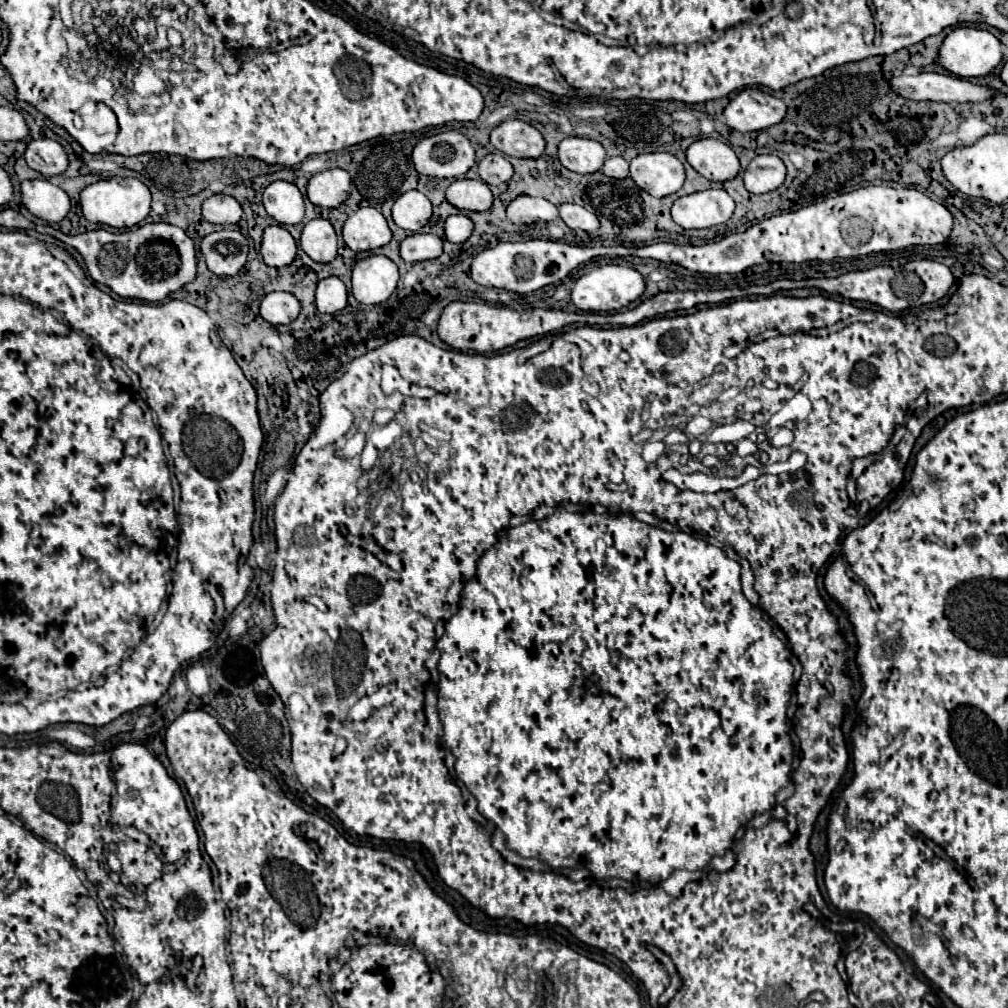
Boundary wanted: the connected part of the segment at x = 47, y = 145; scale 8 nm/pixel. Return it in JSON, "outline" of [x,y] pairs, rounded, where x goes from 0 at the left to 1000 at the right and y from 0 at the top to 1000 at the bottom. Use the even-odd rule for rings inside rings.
{"outline":[[[33,138],[25,150],[25,160],[31,168],[39,170],[45,176],[61,174],[68,166],[63,144],[53,138]]]}

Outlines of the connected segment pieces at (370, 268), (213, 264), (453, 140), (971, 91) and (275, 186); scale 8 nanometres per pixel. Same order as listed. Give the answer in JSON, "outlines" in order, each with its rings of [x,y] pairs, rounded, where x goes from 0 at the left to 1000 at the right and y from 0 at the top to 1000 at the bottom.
{"outlines":[[[[366,253],[350,265],[350,295],[362,303],[374,303],[388,295],[394,285],[394,263],[382,253]]],[[[233,227],[213,229],[199,239],[199,251],[203,255],[205,265],[217,273],[235,273],[245,259],[247,239]]],[[[441,130],[418,138],[410,148],[412,168],[426,176],[459,176],[471,164],[471,148],[455,130]]],[[[894,72],[882,78],[882,86],[892,96],[906,100],[957,102],[957,100],[975,100],[987,94],[987,90],[981,86],[965,84],[959,78],[945,76],[939,72],[912,72],[908,76]]],[[[273,180],[261,189],[263,209],[279,223],[295,223],[303,213],[301,193],[287,180]]]]}

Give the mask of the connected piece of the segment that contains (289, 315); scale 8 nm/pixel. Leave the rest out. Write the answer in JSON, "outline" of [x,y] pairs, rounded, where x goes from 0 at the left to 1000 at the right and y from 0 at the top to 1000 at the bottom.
{"outline":[[[267,291],[263,293],[259,301],[259,314],[267,318],[269,322],[279,322],[279,320],[289,320],[295,316],[299,309],[299,301],[291,291]]]}

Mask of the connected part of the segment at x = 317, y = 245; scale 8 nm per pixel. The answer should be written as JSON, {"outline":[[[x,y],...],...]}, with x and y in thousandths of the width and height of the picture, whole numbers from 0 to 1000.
{"outline":[[[311,217],[301,225],[299,247],[314,261],[328,261],[334,255],[334,231],[324,217]]]}

